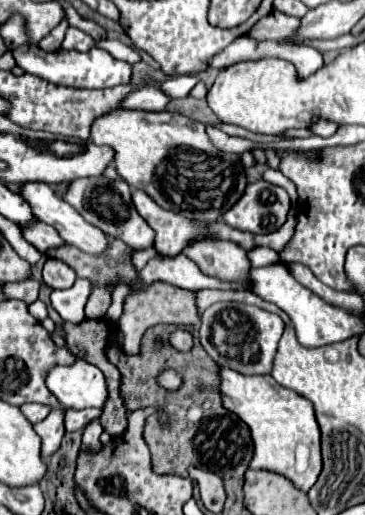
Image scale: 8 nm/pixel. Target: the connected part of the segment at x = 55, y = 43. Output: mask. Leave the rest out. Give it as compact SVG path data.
M64 16L60 24L54 28L54 32L52 32L50 36L46 36L46 38L38 44L38 48L42 48L44 52L56 52L56 50L60 50L68 27L68 20L66 20L66 16Z

